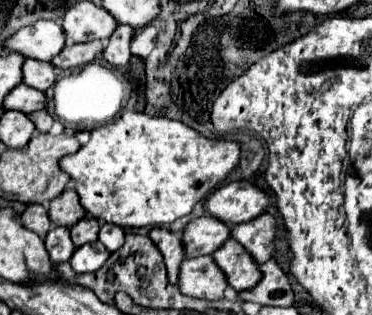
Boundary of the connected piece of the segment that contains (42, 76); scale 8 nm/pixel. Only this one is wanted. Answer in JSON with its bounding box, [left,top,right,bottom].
[22,60,58,92]

